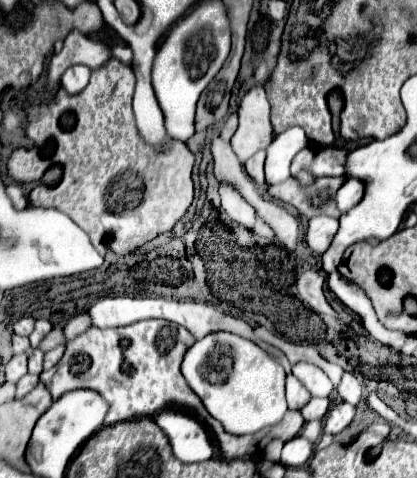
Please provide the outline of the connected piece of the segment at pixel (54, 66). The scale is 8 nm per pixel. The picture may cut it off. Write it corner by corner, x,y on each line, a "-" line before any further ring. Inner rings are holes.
70,30
64,38
64,48
60,54
52,56
48,68
48,86
58,86
60,76
72,64
90,64
92,70
100,68
106,60
110,60
110,48
102,42
94,42
78,30

